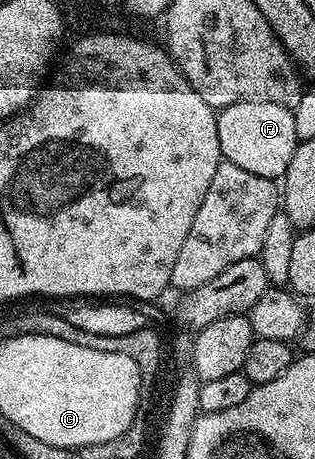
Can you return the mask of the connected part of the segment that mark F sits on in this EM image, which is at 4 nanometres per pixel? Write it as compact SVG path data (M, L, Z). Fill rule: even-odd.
M239 102L219 111L216 123L223 161L238 164L238 168L254 172L254 176L283 179L286 168L290 168L290 156L294 156L298 141L294 132L294 116L289 107L265 102Z

